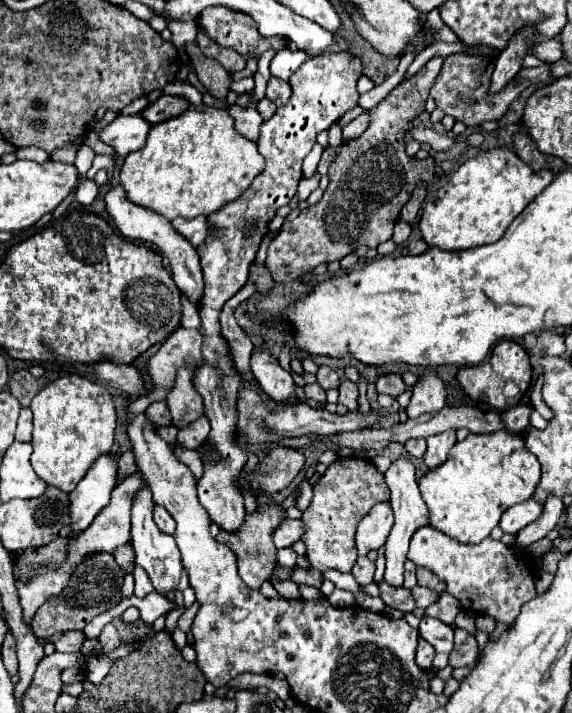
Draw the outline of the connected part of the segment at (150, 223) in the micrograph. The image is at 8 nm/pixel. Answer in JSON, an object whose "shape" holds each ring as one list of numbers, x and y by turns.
{"shape":[[113,184,111,190,105,194,105,208,107,208,109,216,115,220,115,226,119,228,119,232,125,238,151,242,151,244,155,244,169,258,173,280,175,280,177,288,181,292,185,292,195,306,199,306,197,302,201,300,201,292,203,292,203,274,201,274,201,264,199,264,197,252,195,252,195,248,185,238,181,238,181,234,177,234,173,230,169,220,165,220,161,214,157,214,153,210,145,210,145,208,133,204,133,202,129,202,129,198,127,198,127,194,125,194,121,184]]}

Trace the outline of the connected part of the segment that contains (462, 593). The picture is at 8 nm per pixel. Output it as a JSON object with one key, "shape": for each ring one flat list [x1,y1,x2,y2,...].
{"shape":[[425,526,413,534,407,558,415,562,415,566,429,568,433,574,445,580,447,592,453,594,465,610,493,616,507,626,513,624,519,608,537,596,529,558,515,556,511,546,505,546,493,538,485,538,479,544,461,544,441,534,433,526]]}

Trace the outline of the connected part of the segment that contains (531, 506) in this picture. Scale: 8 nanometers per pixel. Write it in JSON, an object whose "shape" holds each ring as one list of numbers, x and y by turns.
{"shape":[[525,500,521,504,511,506,503,516,501,516,501,530,507,534,517,534,521,528,525,528,527,524,535,522,543,512,543,504,539,504,537,500]]}

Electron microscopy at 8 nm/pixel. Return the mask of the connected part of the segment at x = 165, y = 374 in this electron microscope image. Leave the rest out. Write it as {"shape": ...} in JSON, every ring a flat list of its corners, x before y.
{"shape":[[179,326,147,364,155,386,165,386,171,390,175,384,175,372,183,364,197,370,201,366,201,344,203,338,197,330]]}

